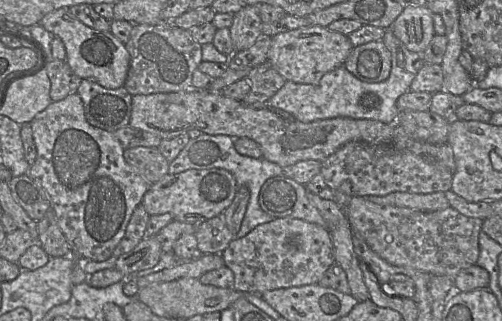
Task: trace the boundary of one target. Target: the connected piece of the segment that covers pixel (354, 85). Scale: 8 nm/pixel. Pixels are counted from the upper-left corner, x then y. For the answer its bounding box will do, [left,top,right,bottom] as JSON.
[268,59,415,124]

